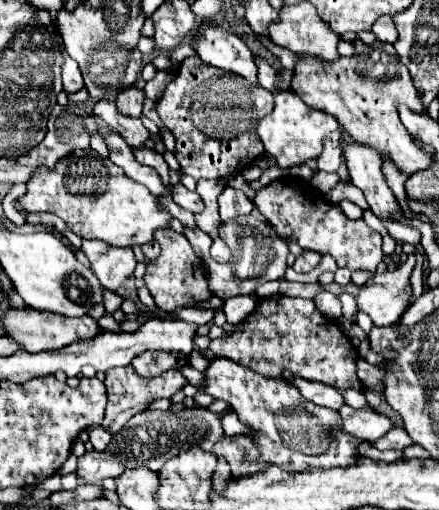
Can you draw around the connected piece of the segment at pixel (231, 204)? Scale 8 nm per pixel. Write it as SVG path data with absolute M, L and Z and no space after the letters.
M230 186L220 194L218 204L220 204L222 222L230 222L230 220L236 220L242 216L250 216L250 212L254 208L252 202L244 196L244 192L230 188Z

